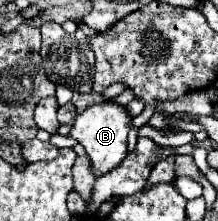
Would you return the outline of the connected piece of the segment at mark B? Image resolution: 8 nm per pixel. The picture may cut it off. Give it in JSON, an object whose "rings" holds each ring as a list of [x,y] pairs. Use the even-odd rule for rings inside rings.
{"rings":[[[100,102],[100,106],[90,106],[86,112],[82,112],[70,130],[70,138],[80,142],[90,158],[92,174],[94,178],[104,176],[108,170],[114,170],[120,166],[126,154],[126,138],[130,132],[130,116],[126,116],[124,106],[116,106],[110,102]],[[112,114],[112,116],[110,116]]]}

